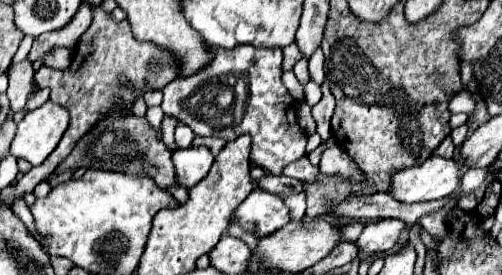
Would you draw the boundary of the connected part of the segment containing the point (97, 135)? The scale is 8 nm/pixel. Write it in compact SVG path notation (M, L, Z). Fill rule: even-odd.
M122 102L114 104L114 112L104 116L94 128L82 136L74 150L66 156L66 160L54 170L46 180L60 172L74 172L74 170L110 170L110 172L124 172L124 174L142 174L150 176L158 188L168 190L180 186L174 164L172 164L172 150L156 136L156 128L148 124L146 118L136 114L126 114Z

